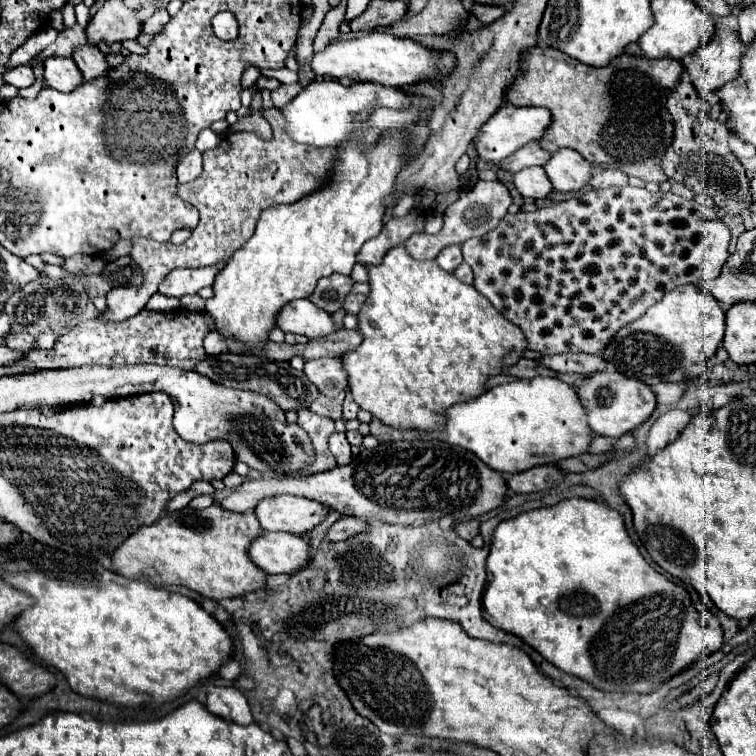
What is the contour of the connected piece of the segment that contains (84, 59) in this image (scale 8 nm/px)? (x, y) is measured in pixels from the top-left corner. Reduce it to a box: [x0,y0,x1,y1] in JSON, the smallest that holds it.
[73,44,109,80]

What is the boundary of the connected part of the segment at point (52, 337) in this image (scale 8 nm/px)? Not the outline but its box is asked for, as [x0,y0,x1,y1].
[31,330,59,350]

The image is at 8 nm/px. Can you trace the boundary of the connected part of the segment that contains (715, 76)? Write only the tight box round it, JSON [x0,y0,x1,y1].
[681,24,745,96]

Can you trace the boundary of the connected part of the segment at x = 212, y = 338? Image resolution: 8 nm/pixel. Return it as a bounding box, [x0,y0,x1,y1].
[203,332,227,356]

